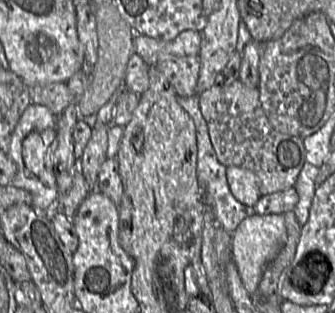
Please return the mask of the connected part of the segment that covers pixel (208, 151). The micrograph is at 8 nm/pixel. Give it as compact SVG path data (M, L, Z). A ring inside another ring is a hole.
M199 94L190 97L178 97L179 104L192 118L197 139L197 175L205 194L205 202L214 213L217 224L229 233L233 233L239 224L247 217L255 213L253 206L247 206L239 202L231 193L227 182L227 167L219 162L214 151L209 130L199 105Z

